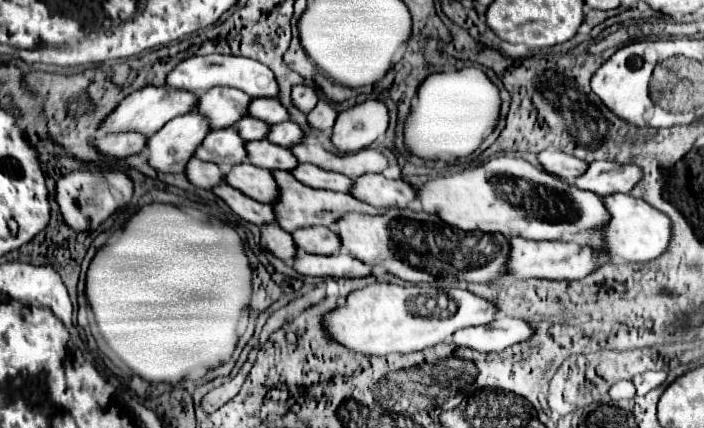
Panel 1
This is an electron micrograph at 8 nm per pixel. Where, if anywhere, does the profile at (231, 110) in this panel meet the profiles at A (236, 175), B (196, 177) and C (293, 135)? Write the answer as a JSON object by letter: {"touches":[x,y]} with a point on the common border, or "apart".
{"A":"apart","B":"apart","C":"apart"}

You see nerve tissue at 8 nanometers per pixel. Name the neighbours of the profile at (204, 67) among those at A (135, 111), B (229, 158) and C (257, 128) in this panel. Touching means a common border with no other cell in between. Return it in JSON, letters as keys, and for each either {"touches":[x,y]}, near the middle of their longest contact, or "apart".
{"A":{"touches":[182,89]},"B":"apart","C":"apart"}

